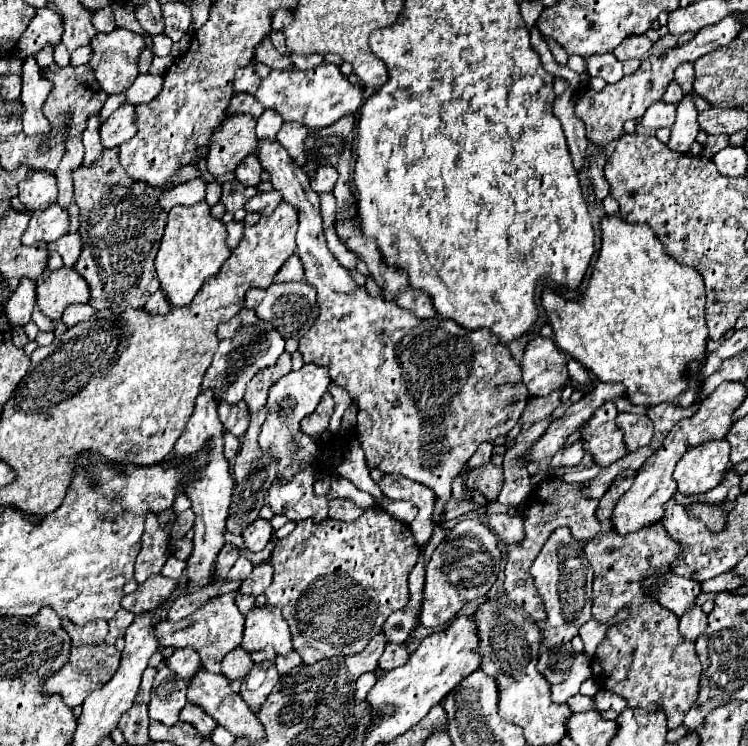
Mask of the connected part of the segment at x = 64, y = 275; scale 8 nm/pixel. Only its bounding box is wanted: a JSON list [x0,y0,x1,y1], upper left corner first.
[37,267,89,321]

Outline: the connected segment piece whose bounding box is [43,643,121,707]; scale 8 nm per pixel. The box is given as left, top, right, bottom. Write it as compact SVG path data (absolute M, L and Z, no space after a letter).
M95 645L95 647L73 647L71 649L71 659L65 663L65 667L47 679L47 683L43 685L43 693L59 693L63 697L63 701L69 705L69 707L77 707L81 705L93 691L101 689L117 671L119 667L119 657L121 653L111 645Z

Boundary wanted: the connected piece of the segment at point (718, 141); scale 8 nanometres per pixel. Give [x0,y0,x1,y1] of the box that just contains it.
[705,135,729,157]

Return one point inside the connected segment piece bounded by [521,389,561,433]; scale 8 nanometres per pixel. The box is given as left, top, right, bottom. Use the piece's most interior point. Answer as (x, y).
(538, 408)

